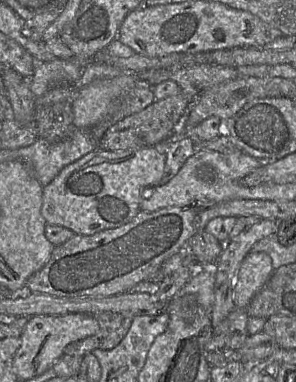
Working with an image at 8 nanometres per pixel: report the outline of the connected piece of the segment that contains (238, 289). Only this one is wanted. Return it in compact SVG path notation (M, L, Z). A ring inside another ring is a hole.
M249 253L242 261L235 278L233 287L235 309L246 309L273 272L272 260L267 253Z

